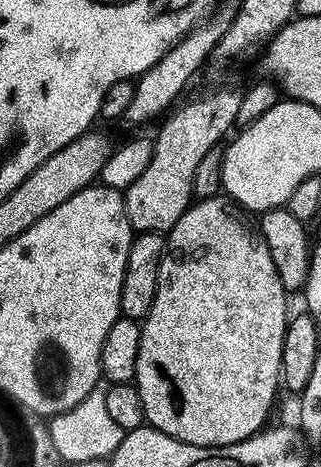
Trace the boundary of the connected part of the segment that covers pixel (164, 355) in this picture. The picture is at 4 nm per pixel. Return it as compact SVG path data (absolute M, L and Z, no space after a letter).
M226 197L201 198L192 201L181 220L169 231L165 238L165 253L159 269L157 292L153 300L153 308L149 308L141 325L141 348L137 356L137 372L134 385L139 387L143 417L156 430L165 432L185 444L194 446L228 446L234 442L243 442L264 429L263 421L275 402L275 393L281 390L282 348L285 340L288 322L285 318L286 298L288 291L284 290L277 276L277 268L273 268L273 260L269 256L269 247L265 244L262 234L254 225L251 226L243 218L234 218L227 211L229 202Z

